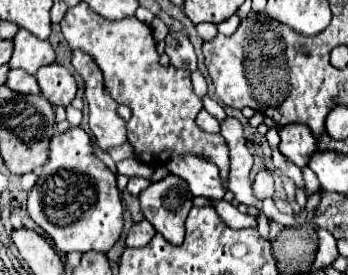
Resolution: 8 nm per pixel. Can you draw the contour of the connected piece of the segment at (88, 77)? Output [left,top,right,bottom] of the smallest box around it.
[72,50,126,150]

